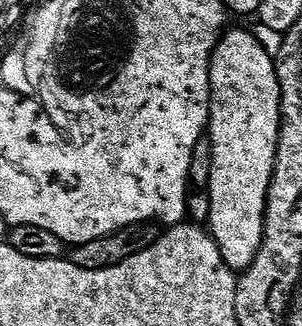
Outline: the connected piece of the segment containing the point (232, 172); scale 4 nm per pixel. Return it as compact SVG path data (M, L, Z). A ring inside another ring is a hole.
M228 28L220 37L211 56L211 174L206 189L211 200L207 216L209 232L217 243L225 263L230 269L247 269L257 255L265 227L265 209L269 185L273 179L273 167L277 159L277 143L281 131L281 87L275 70L275 57L256 39L248 29Z

